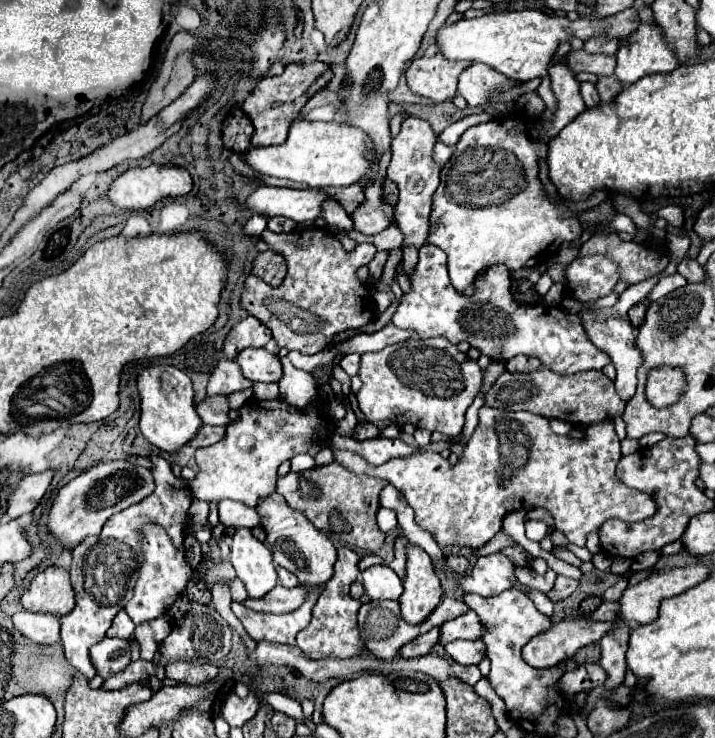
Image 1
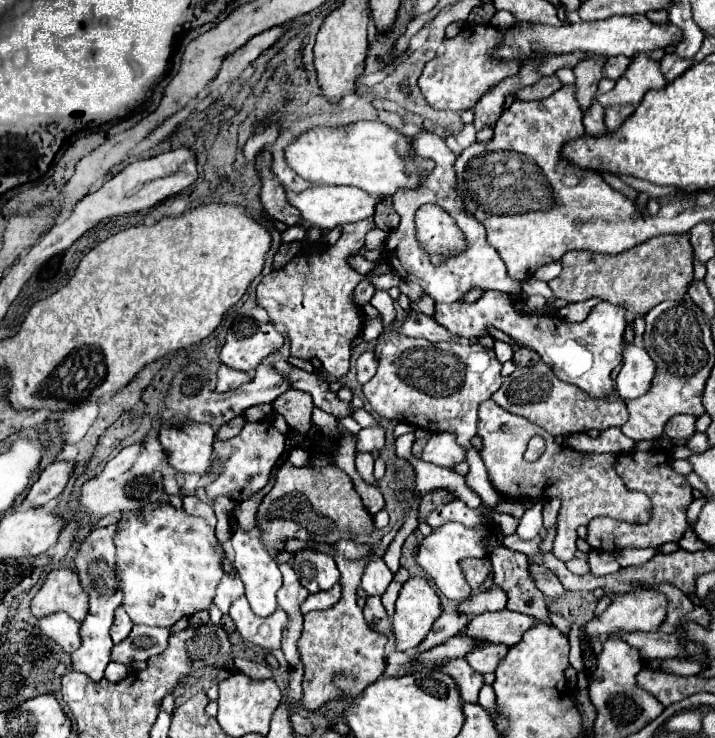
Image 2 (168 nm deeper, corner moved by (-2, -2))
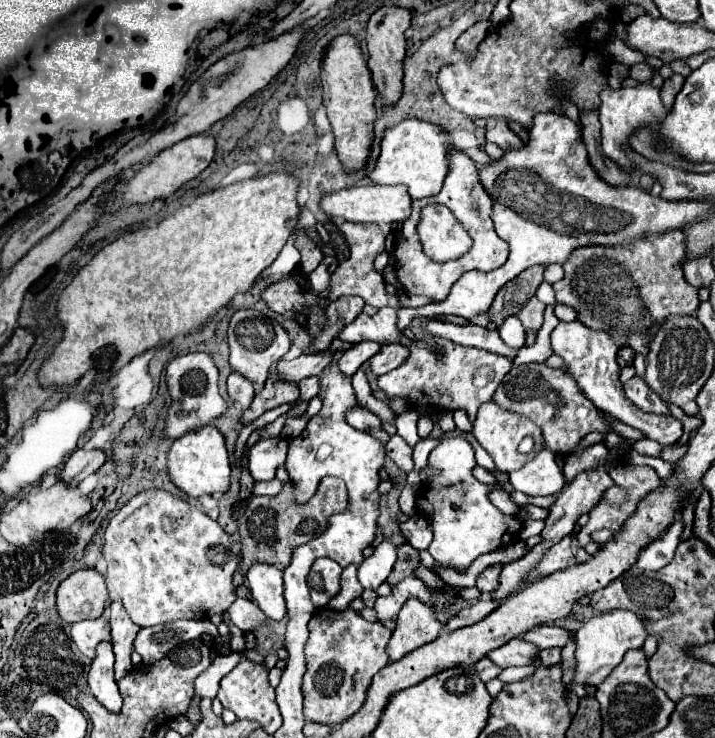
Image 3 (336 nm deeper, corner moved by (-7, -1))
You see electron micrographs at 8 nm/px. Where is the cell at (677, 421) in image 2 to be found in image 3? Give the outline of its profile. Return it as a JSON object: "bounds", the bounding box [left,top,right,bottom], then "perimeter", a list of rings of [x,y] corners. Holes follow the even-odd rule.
{"bounds":[551,321,683,445],"perimeter":[[[579,321],[575,323],[559,323],[553,329],[551,335],[551,349],[565,361],[565,371],[571,375],[581,393],[601,411],[607,415],[619,419],[621,423],[627,423],[639,431],[643,431],[649,439],[661,443],[661,445],[673,445],[683,435],[683,425],[679,419],[669,415],[655,415],[639,411],[623,393],[623,383],[619,381],[619,363],[617,363],[617,343],[615,337],[609,335],[603,329],[591,329]]]}

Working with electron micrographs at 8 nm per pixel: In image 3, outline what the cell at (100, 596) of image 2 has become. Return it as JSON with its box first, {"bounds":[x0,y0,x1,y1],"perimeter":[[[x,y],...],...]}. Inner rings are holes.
{"bounds":[87,641,123,713],"perimeter":[[[109,641],[99,643],[87,681],[89,681],[91,693],[97,697],[97,701],[103,703],[109,711],[117,713],[121,709],[123,701],[121,701],[115,677],[113,677],[113,663],[115,663],[113,645]]]}

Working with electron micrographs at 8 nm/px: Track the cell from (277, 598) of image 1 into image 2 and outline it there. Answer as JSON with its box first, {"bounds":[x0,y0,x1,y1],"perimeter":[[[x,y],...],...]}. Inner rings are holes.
{"bounds":[302,582,342,614],"perimeter":[[[340,582],[334,584],[334,588],[330,588],[328,592],[316,592],[316,594],[310,594],[306,598],[306,602],[302,604],[302,612],[308,614],[312,610],[326,610],[326,608],[332,608],[342,596],[342,586]]]}

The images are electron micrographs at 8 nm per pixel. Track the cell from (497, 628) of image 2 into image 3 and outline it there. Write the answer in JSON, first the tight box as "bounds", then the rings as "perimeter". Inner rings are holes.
{"bounds":[521,625,571,649],"perimeter":[[[537,625],[537,627],[533,627],[521,635],[521,639],[537,645],[539,649],[565,647],[569,637],[571,637],[569,631],[563,627],[557,627],[557,625]]]}

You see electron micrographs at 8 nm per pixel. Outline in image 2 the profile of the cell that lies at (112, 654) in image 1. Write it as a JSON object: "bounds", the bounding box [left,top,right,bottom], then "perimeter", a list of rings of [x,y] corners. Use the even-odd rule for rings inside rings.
{"bounds":[112,626,172,664],"perimeter":[[[134,626],[130,636],[114,646],[112,660],[130,664],[134,660],[146,662],[152,656],[158,656],[172,636],[170,628],[152,628],[152,626]]]}

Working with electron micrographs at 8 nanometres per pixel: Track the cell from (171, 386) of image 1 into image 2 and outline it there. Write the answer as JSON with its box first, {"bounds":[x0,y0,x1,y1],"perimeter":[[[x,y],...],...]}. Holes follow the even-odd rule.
{"bounds":[160,424,216,474],"perimeter":[[[192,424],[188,428],[164,430],[160,442],[168,452],[168,464],[182,474],[212,472],[212,442],[216,432],[208,424]]]}

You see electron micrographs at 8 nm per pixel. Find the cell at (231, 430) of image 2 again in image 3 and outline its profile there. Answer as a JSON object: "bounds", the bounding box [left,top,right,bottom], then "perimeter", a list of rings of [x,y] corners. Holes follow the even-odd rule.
{"bounds":[239,373,299,427],"perimeter":[[[271,373],[269,379],[265,381],[265,387],[259,393],[255,393],[251,407],[247,411],[243,411],[239,421],[245,427],[245,425],[253,423],[257,417],[261,417],[265,411],[275,409],[275,407],[285,405],[285,403],[293,403],[297,397],[299,397],[299,387],[297,385],[283,383],[283,381],[277,379],[275,373]]]}

